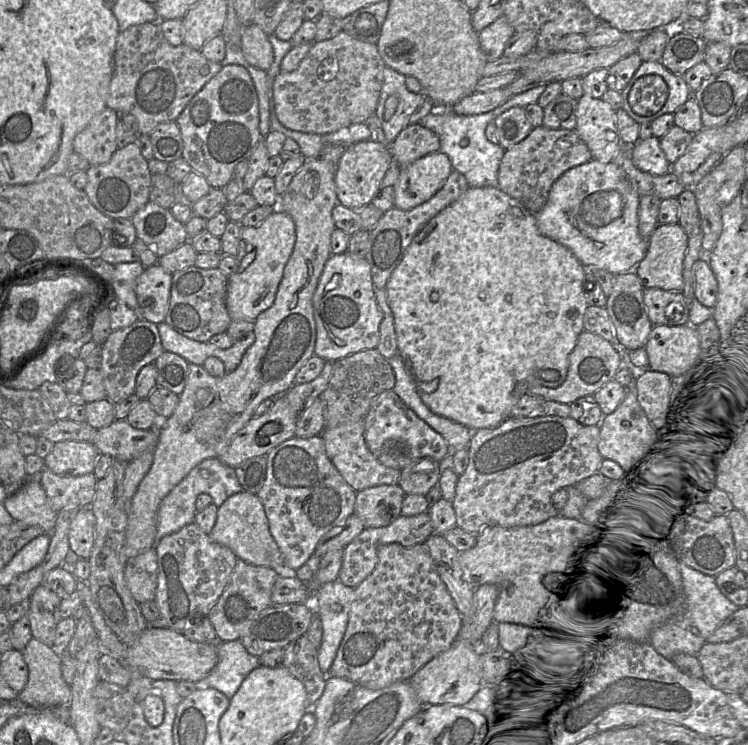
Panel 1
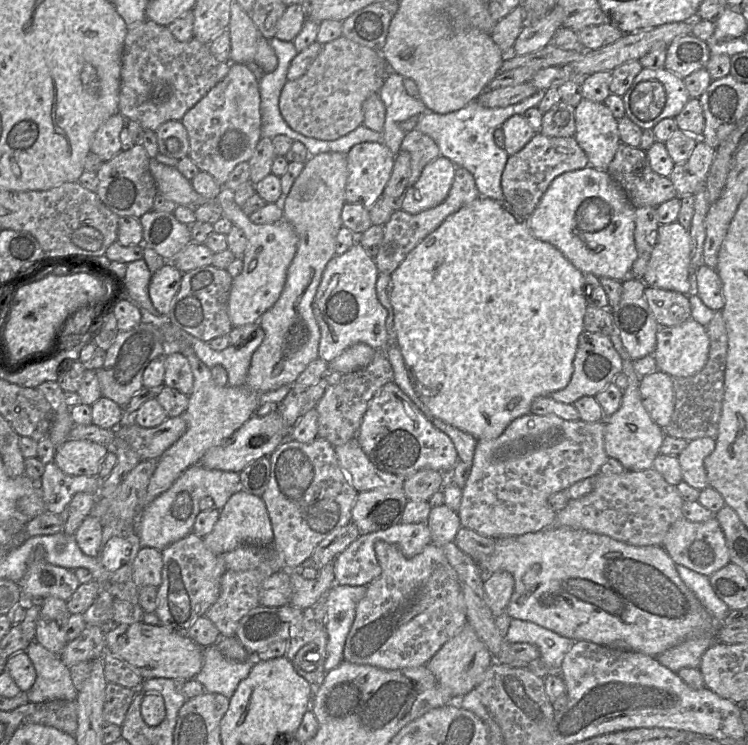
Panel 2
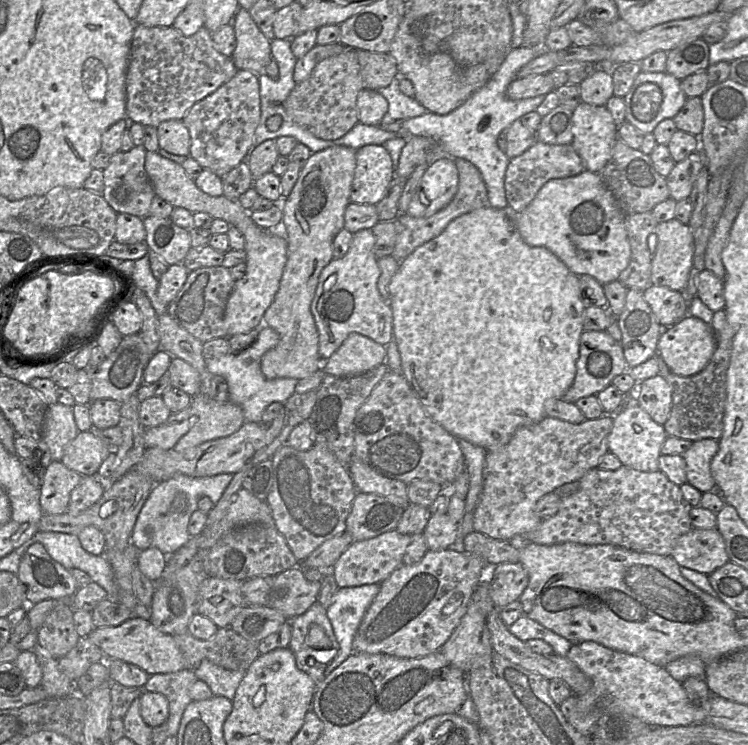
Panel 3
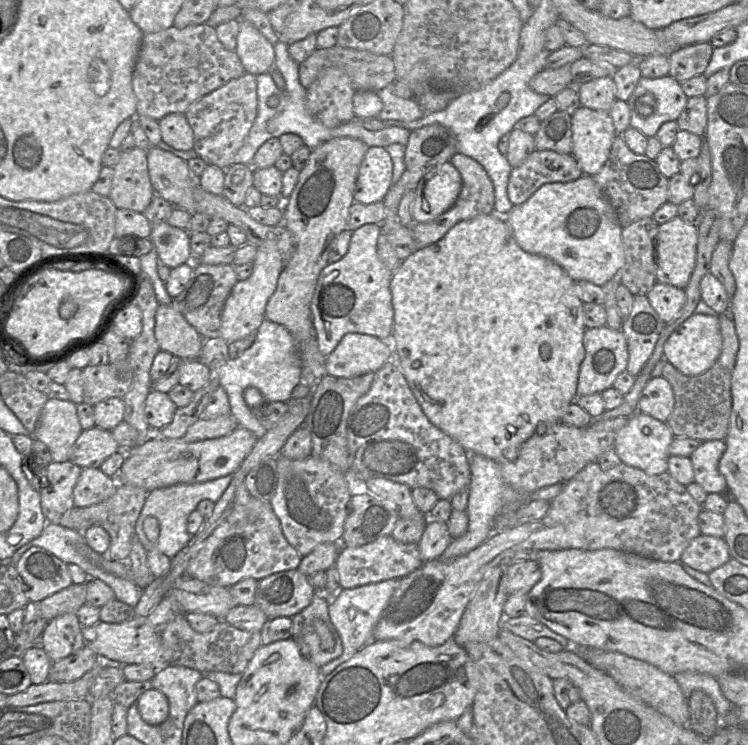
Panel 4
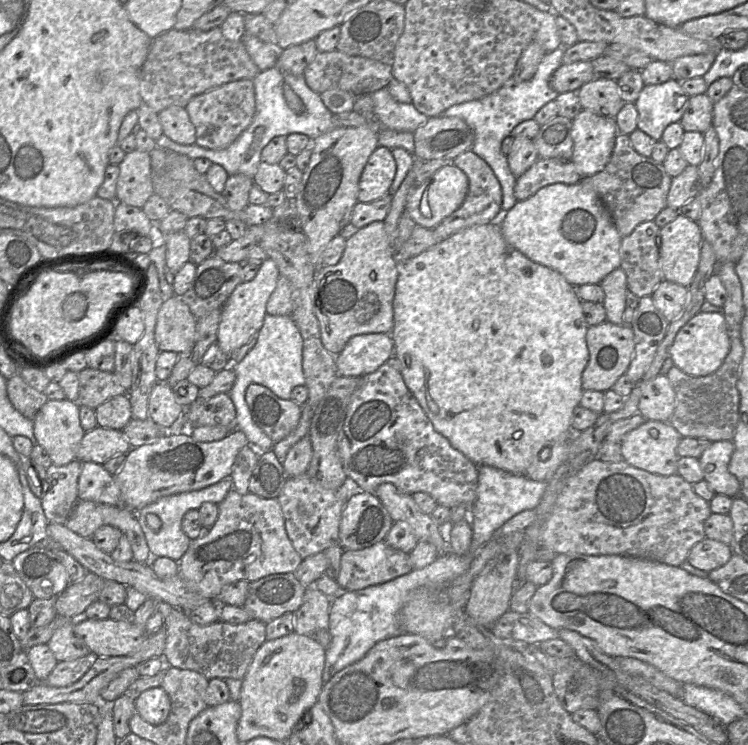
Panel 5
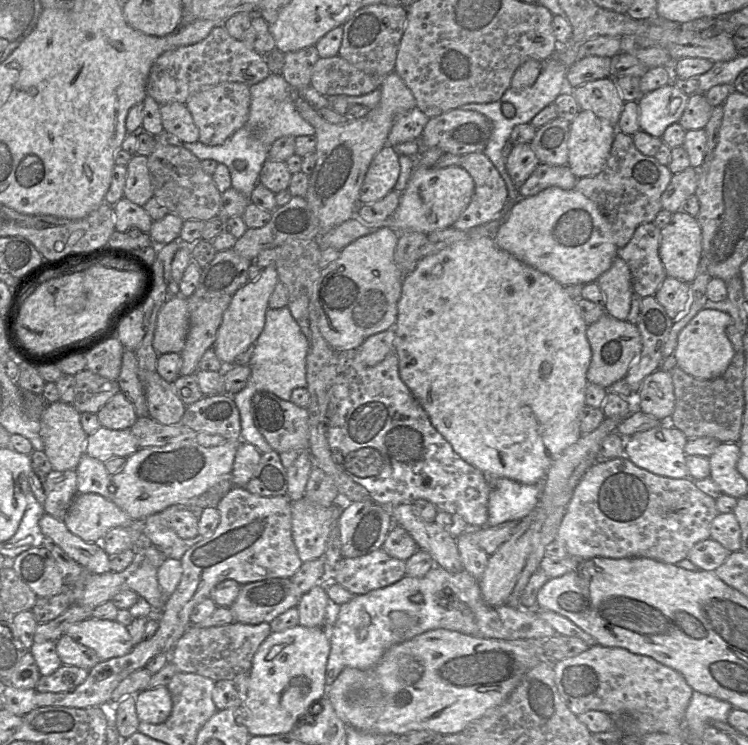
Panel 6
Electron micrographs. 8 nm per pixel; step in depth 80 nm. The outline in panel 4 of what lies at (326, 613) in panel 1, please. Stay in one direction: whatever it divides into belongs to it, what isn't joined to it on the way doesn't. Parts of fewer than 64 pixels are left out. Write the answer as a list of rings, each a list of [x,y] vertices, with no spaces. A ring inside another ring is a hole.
[[[389,579],[356,588],[340,589],[330,600],[329,618],[341,639],[343,651],[339,657],[320,668],[321,679],[327,677],[339,665],[352,658],[360,649],[373,641],[374,629],[398,585],[398,580]]]

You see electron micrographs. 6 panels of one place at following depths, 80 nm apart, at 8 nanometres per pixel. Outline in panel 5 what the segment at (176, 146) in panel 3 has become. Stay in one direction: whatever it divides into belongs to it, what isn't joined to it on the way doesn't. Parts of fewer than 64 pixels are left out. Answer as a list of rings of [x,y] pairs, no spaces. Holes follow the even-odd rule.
[[[170,106],[158,113],[158,118],[163,134],[168,138],[182,145],[195,143],[196,129],[185,108]]]

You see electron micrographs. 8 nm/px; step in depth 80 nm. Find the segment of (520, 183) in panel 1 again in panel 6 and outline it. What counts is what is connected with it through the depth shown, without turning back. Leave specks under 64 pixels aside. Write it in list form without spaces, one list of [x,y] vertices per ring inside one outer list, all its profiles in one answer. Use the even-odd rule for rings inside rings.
[[[539,163],[529,178],[518,188],[518,194],[520,198],[526,198],[553,186],[571,190],[574,189],[577,180],[567,164],[555,166]]]

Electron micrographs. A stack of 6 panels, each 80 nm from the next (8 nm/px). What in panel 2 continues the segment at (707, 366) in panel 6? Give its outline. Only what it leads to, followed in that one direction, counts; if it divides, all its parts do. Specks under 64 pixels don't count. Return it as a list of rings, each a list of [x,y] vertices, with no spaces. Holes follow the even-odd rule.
[[[691,318],[676,326],[659,327],[653,356],[658,370],[672,378],[685,378],[704,368],[709,349],[706,327]]]

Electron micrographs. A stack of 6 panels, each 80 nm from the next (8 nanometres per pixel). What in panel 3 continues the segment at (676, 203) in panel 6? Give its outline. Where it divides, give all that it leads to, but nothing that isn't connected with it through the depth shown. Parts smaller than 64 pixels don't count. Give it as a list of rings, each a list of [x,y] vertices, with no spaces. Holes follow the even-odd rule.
[[[701,151],[694,152],[683,161],[677,162],[667,177],[669,198],[677,202],[690,198],[694,182],[705,168],[706,160]]]

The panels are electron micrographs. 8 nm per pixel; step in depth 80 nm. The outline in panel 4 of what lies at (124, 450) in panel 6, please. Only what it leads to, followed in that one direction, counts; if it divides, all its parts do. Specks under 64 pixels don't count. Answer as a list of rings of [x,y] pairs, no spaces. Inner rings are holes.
[[[94,426],[83,430],[71,449],[69,461],[84,468],[100,468],[112,454],[120,451],[111,431]]]

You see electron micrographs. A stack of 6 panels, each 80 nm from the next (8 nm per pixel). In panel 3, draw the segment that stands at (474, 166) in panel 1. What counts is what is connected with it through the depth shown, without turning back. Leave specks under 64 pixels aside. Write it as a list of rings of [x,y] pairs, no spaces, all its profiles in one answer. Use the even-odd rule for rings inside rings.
[[[508,3],[508,6],[513,23],[512,48],[492,78],[465,103],[448,114],[439,115],[427,110],[420,116],[402,121],[402,126],[408,135],[432,138],[442,146],[447,156],[453,159],[462,158],[474,164],[483,177],[489,206],[496,209],[508,208],[504,181],[510,161],[507,155],[498,148],[497,138],[515,120],[529,112],[536,111],[545,98],[544,95],[539,95],[533,98],[510,100],[506,94],[507,88],[516,79],[518,71],[528,62],[545,52],[554,52],[545,48],[545,42],[543,46],[522,46],[526,16],[521,13],[519,3]],[[484,117],[489,118],[489,125],[479,131],[480,122]]]

